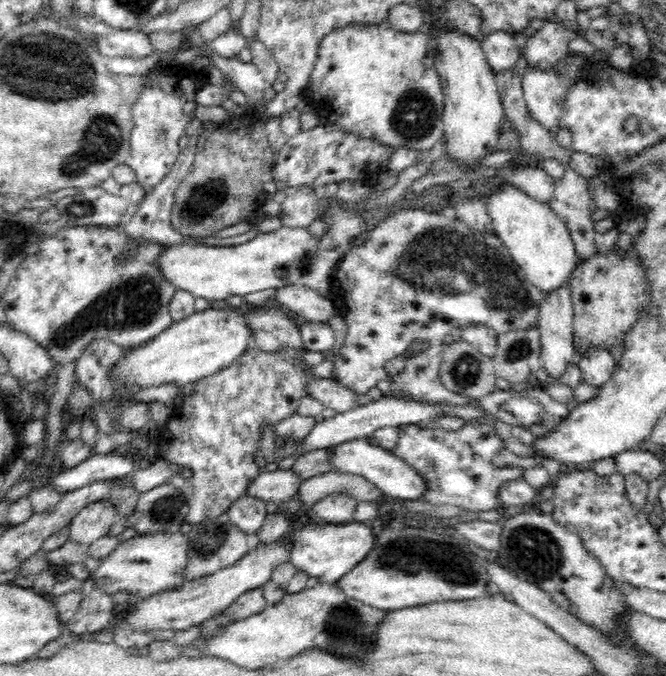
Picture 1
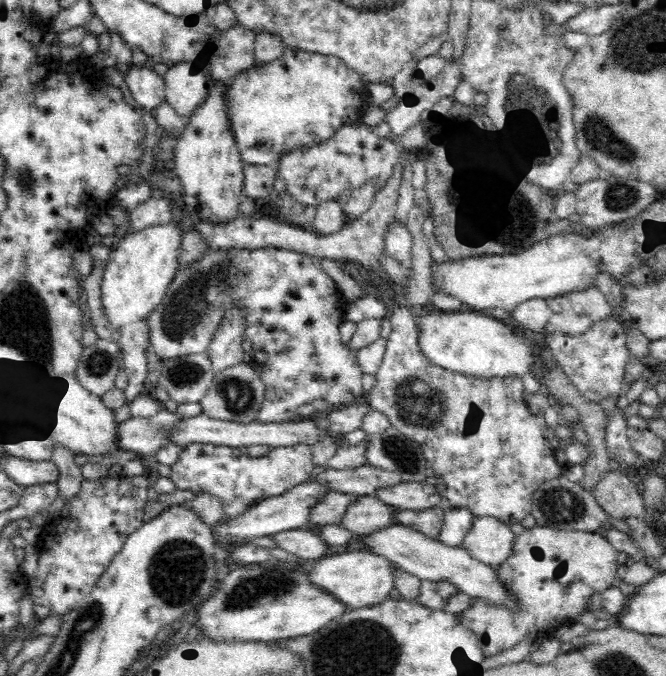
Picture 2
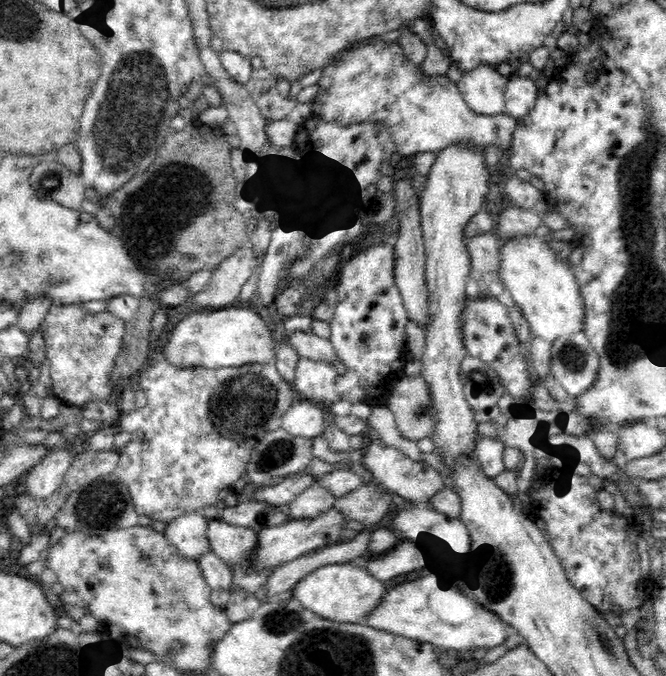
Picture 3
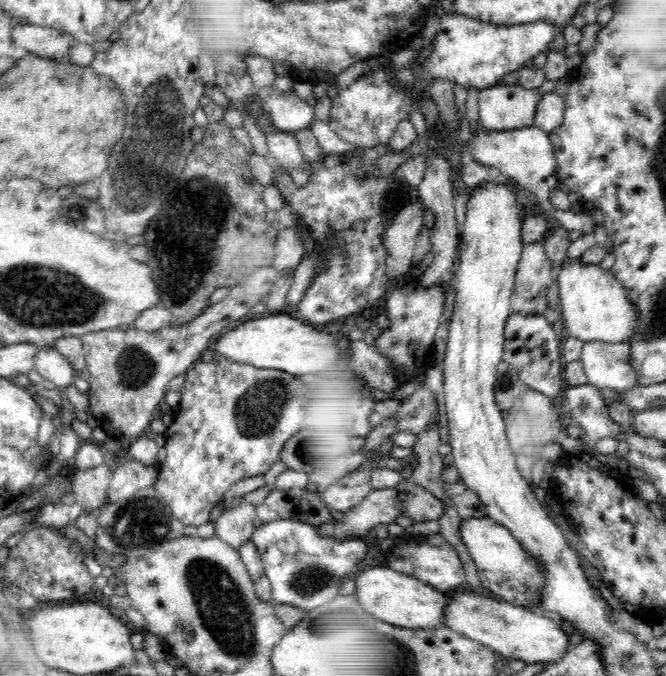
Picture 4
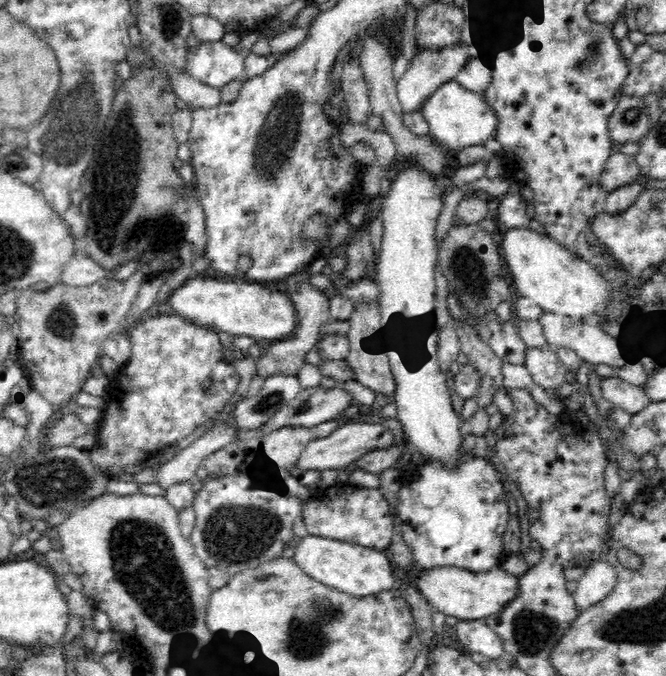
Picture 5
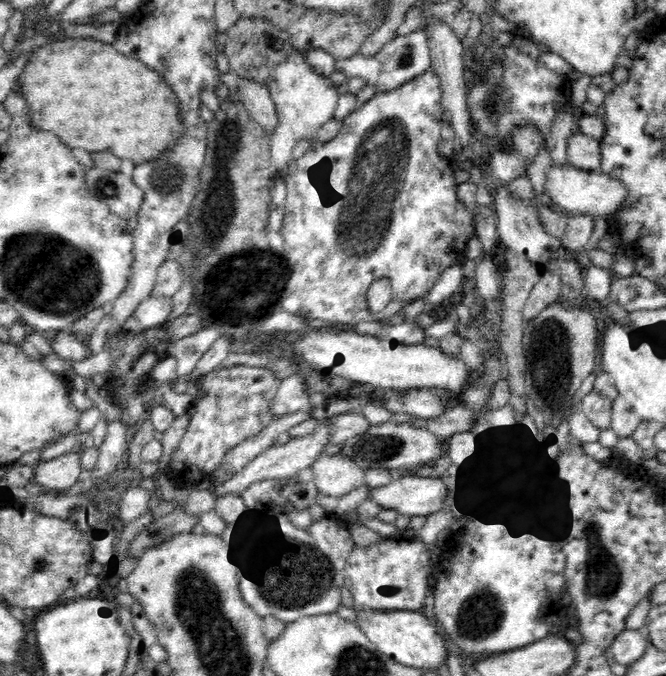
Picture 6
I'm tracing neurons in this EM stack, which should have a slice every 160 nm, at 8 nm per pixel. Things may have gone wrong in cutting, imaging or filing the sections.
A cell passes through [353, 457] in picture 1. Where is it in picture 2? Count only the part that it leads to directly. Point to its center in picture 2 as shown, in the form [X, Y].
[290, 511]

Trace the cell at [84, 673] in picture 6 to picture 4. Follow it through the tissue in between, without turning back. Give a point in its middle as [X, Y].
[89, 639]

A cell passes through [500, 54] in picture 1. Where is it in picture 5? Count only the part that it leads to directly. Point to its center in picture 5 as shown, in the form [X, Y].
[430, 68]

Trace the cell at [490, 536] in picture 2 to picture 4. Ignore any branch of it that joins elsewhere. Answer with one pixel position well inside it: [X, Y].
[234, 527]

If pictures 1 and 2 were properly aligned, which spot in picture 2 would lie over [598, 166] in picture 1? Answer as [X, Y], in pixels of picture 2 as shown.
[89, 187]

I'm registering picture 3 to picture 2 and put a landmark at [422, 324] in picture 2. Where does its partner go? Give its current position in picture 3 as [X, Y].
[243, 327]

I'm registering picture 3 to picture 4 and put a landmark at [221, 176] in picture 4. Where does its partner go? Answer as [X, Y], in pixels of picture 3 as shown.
[193, 160]

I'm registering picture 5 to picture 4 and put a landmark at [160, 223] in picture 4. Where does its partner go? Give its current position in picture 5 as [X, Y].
[88, 176]

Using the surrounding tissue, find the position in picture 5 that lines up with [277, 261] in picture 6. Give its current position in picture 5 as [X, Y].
[183, 212]

